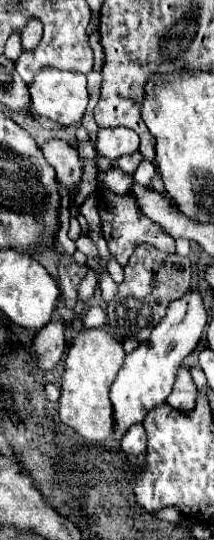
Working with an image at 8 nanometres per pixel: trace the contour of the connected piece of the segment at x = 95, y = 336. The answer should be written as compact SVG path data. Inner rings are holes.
M84 329L70 343L64 357L64 373L62 373L62 393L58 399L58 415L60 421L80 433L86 441L102 441L112 435L114 417L112 405L108 399L110 385L120 371L124 361L124 349L120 341L112 339L104 329Z

